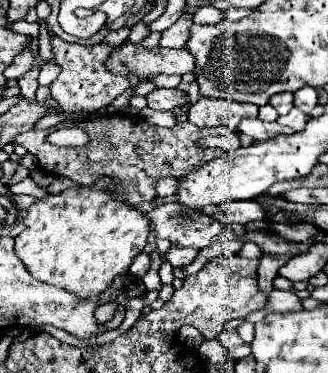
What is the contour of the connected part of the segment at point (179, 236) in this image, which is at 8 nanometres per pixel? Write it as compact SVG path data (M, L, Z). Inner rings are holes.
M176 202L146 212L146 218L158 238L170 240L172 246L190 246L196 250L210 246L212 238L226 230L220 222L212 220L212 216Z

